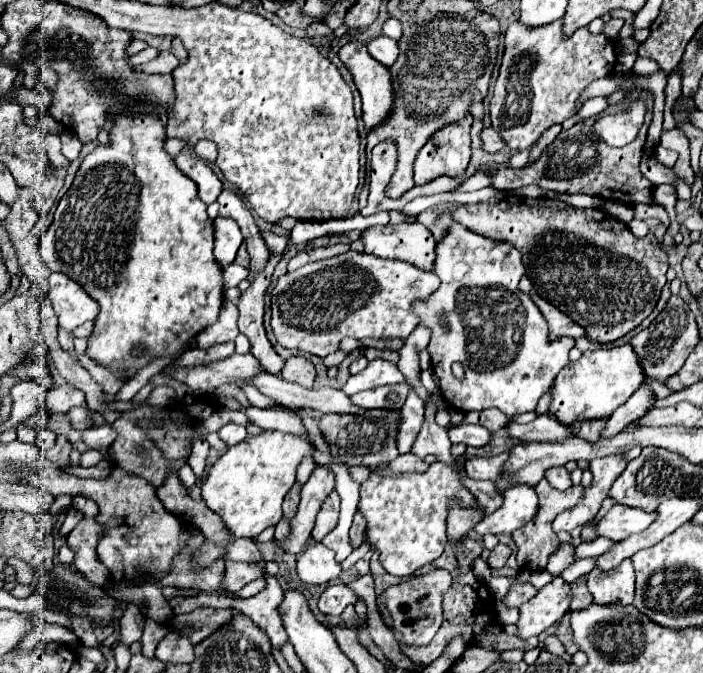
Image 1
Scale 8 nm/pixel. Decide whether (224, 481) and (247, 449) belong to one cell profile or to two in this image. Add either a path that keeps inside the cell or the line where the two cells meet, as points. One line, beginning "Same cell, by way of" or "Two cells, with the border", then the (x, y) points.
Same cell, by way of (230, 467)

